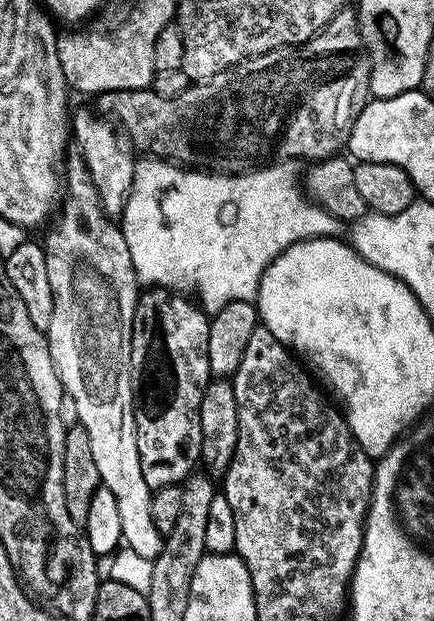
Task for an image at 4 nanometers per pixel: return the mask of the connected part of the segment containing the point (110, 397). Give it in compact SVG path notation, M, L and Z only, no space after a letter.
M83 161L79 163L71 163L67 167L67 183L65 179L65 191L67 187L67 200L63 203L63 212L59 215L59 220L55 223L55 228L47 235L47 243L45 242L45 265L49 273L49 285L53 293L53 321L49 321L49 329L45 332L47 336L47 344L49 345L49 353L53 357L53 365L59 374L59 380L63 382L63 390L66 398L75 402L75 415L78 426L85 429L85 433L89 433L89 442L93 448L93 457L97 460L97 473L102 486L109 489L109 493L113 493L113 497L117 497L117 513L121 513L121 533L123 534L122 542L129 549L133 549L133 553L137 553L140 557L145 557L149 560L154 560L159 555L159 551L163 548L164 536L159 534L159 531L153 525L153 517L151 516L151 496L153 494L149 485L145 485L145 477L141 477L141 461L137 453L137 433L135 432L135 398L133 397L133 385L131 384L131 334L135 328L135 305L139 302L141 294L140 284L135 277L133 270L133 261L129 257L129 245L125 245L125 237L123 236L122 226L118 222L115 223L109 216L103 212L103 203L99 200L99 191L95 188L95 183L91 180L92 172L89 170L88 164Z

